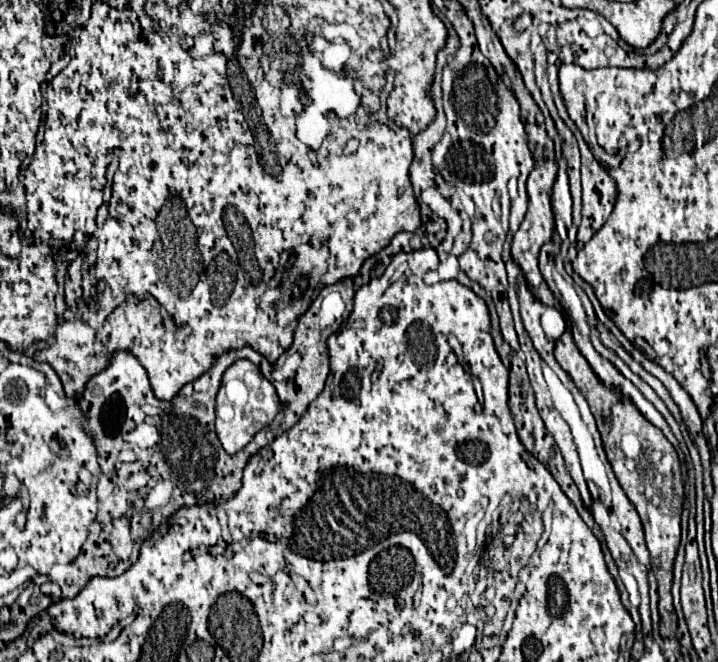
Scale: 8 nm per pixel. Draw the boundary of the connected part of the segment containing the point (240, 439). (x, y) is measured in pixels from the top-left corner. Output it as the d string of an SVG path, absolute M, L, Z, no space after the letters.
M240 359L224 371L220 389L216 393L216 433L222 447L230 455L238 453L260 429L270 425L278 411L280 399L274 385L260 373L260 369L252 361Z

